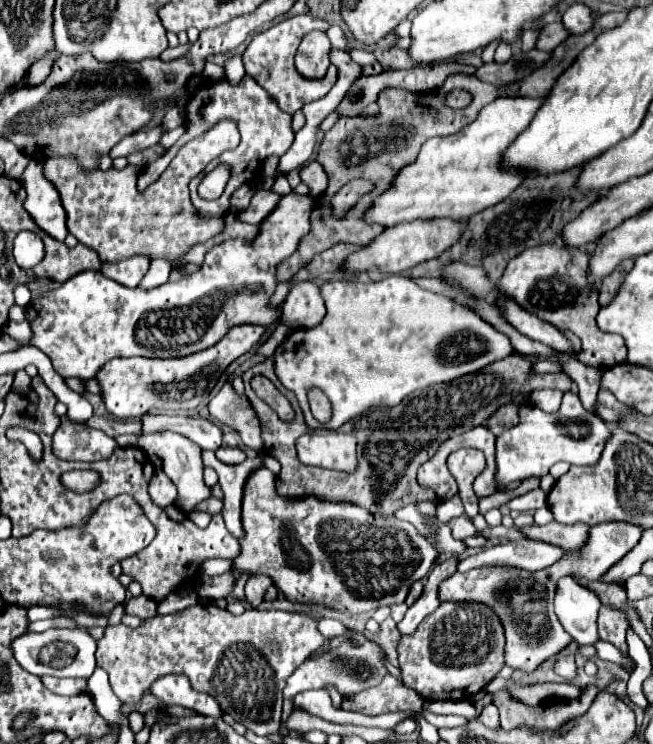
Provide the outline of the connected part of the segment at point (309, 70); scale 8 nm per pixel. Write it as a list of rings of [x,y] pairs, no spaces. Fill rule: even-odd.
[[[309,32],[295,54],[295,66],[305,78],[321,78],[329,68],[329,38],[325,32]]]

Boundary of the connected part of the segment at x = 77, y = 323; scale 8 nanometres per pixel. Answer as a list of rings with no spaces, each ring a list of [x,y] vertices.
[[[289,192],[277,210],[261,224],[257,240],[225,240],[215,246],[203,262],[203,268],[193,274],[181,274],[177,280],[169,280],[153,290],[125,288],[101,272],[81,272],[61,284],[61,288],[47,292],[29,302],[25,308],[27,320],[33,328],[33,344],[45,352],[57,374],[73,378],[93,378],[99,364],[111,358],[145,356],[145,358],[181,358],[217,344],[233,326],[241,324],[273,324],[277,308],[269,306],[269,296],[275,292],[275,266],[295,252],[297,240],[309,232],[309,208],[313,208],[309,196]]]

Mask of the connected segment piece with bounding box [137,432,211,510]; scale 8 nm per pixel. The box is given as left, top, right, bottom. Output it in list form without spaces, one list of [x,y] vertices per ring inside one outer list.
[[[161,432],[161,434],[143,434],[137,446],[145,454],[157,454],[159,458],[163,458],[163,470],[175,482],[177,492],[179,492],[177,506],[181,506],[183,510],[189,510],[197,502],[211,498],[211,488],[205,484],[203,478],[204,465],[201,460],[201,448],[197,448],[197,444],[193,444],[191,440],[185,440],[185,436],[177,436],[177,434],[167,436],[167,432]]]

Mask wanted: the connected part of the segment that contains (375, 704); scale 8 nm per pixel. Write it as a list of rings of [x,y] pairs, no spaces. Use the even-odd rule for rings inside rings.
[[[385,676],[385,680],[361,692],[357,696],[343,696],[343,710],[361,714],[383,714],[383,712],[419,712],[423,708],[423,698],[399,684],[395,676]]]

